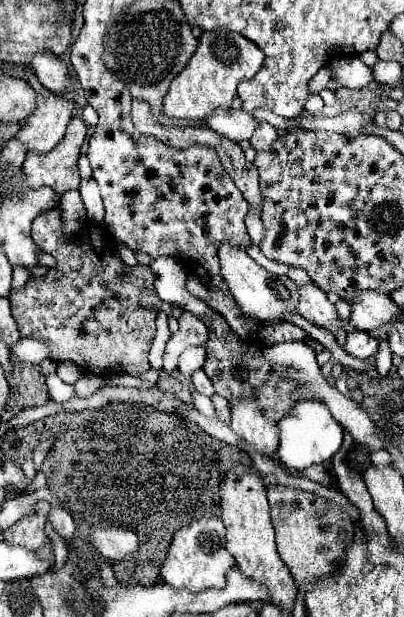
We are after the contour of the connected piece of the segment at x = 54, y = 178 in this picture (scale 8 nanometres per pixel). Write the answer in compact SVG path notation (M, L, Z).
M72 119L68 123L68 129L66 129L66 135L64 139L50 151L50 153L28 153L26 155L26 161L22 165L22 171L26 173L28 177L28 185L30 187L42 187L42 185L48 185L52 187L58 195L70 191L70 189L80 189L80 173L78 173L78 157L80 157L80 147L84 143L84 137L86 137L86 123L82 119Z

